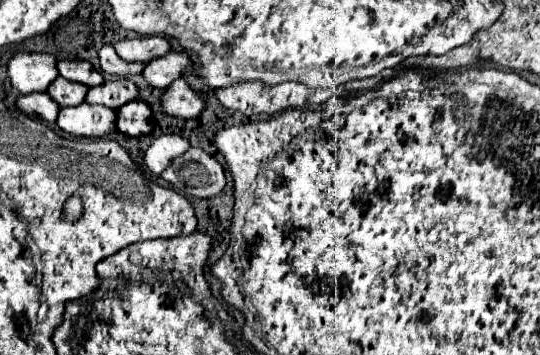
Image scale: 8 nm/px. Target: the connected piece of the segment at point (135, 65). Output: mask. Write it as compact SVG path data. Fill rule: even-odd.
M109 44L99 50L99 64L101 64L103 72L107 72L111 76L119 76L119 78L129 78L129 76L141 74L143 68L145 68L145 64L141 64L141 62L125 62L125 60L121 60L115 54L113 46L109 46Z

